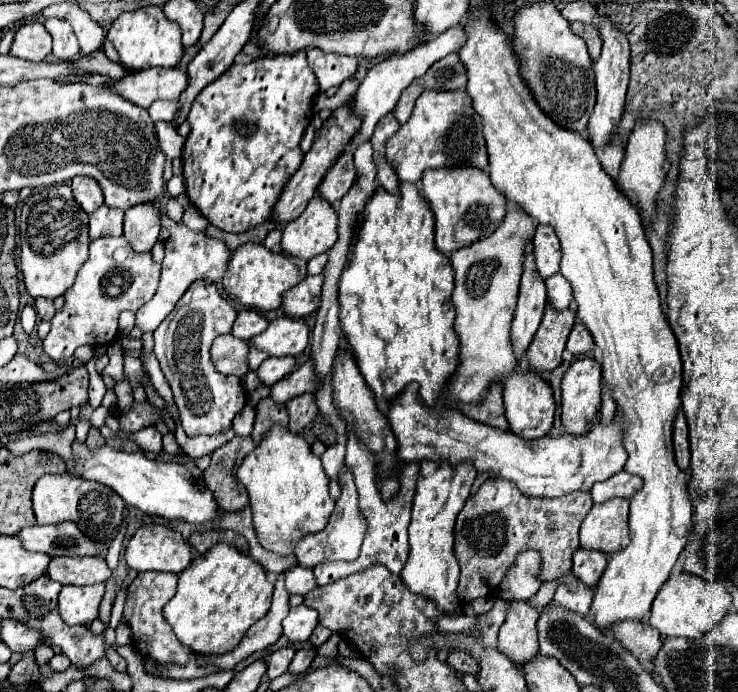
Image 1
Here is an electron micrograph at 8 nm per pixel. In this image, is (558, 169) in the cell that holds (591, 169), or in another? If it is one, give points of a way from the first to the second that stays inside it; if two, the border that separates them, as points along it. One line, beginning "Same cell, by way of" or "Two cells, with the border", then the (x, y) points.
Same cell, by way of (575, 173)

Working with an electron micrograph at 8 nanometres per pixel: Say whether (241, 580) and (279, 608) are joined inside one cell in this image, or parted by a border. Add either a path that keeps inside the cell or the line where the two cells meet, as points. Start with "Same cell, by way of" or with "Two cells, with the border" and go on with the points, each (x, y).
Two cells, with the border (238, 646), (242, 639), (246, 637), (249, 628), (255, 625), (255, 622), (258, 622), (263, 616), (267, 615), (274, 594), (273, 580)

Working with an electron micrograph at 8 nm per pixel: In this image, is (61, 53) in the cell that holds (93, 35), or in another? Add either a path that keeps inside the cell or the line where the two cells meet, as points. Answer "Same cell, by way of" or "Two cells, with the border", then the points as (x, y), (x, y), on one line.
Two cells, with the border (47, 18), (60, 18), (61, 20), (66, 20), (71, 25), (80, 46), (80, 56)

